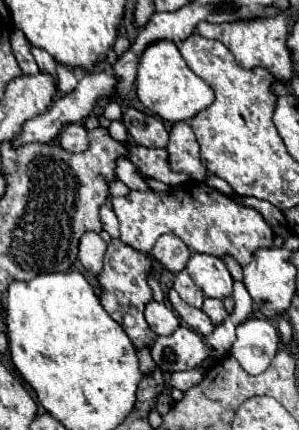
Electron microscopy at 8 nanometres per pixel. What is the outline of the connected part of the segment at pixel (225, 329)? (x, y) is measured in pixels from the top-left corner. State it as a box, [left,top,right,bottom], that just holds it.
[151,281,253,371]

